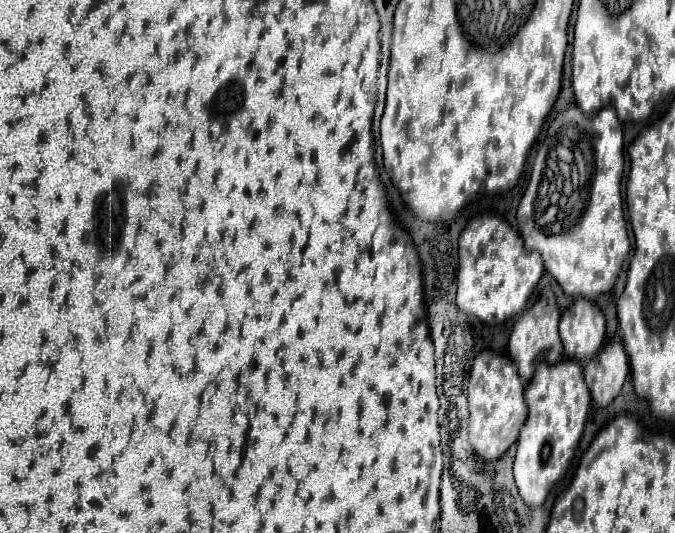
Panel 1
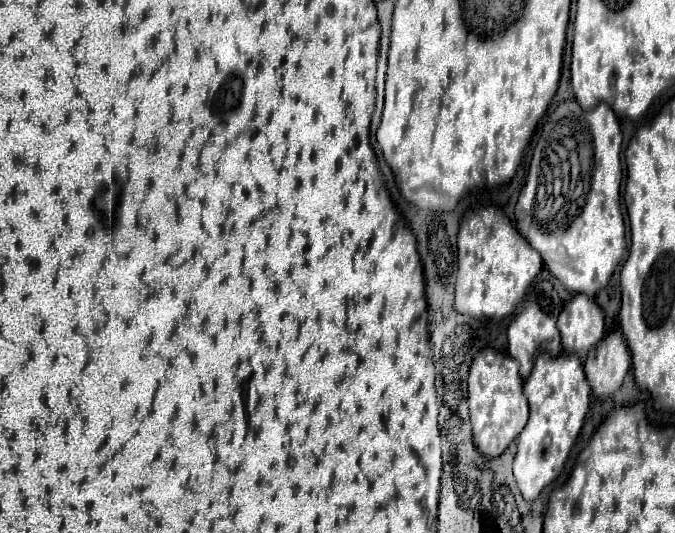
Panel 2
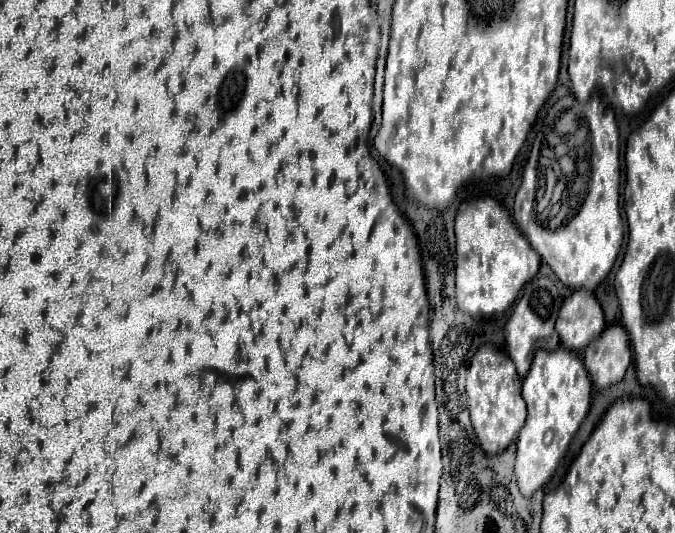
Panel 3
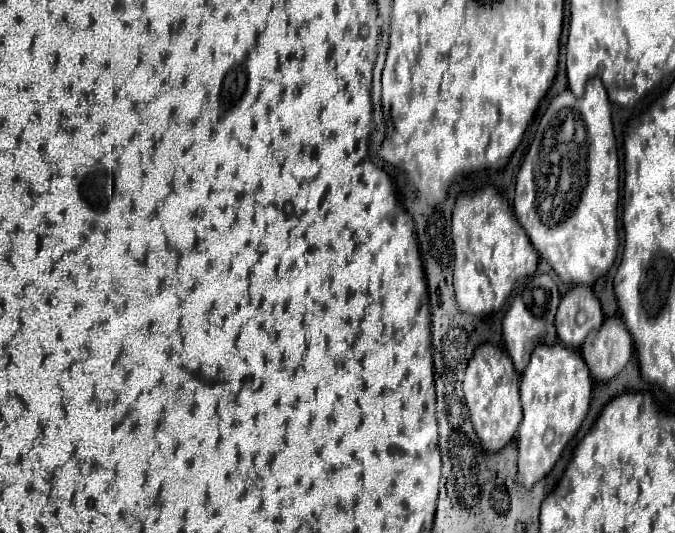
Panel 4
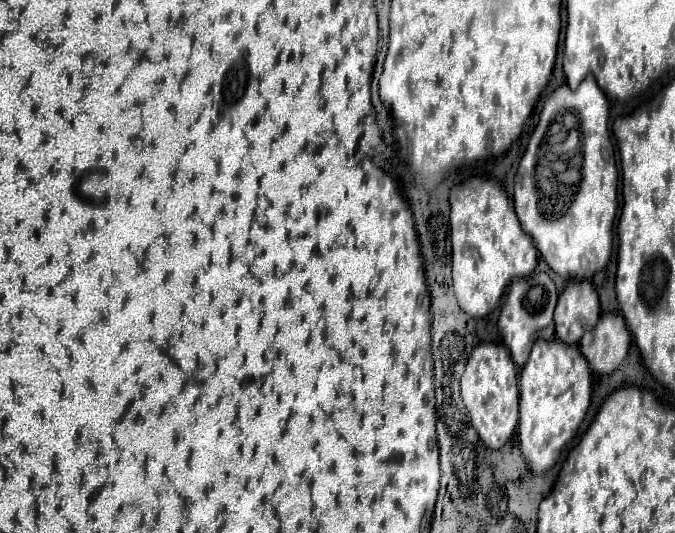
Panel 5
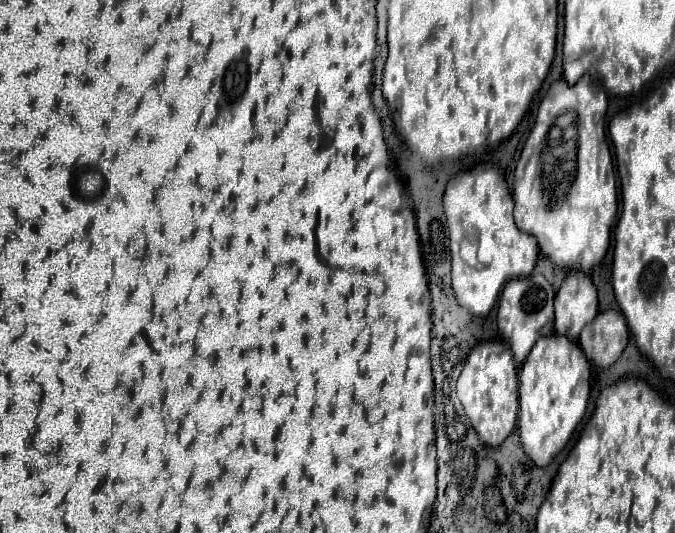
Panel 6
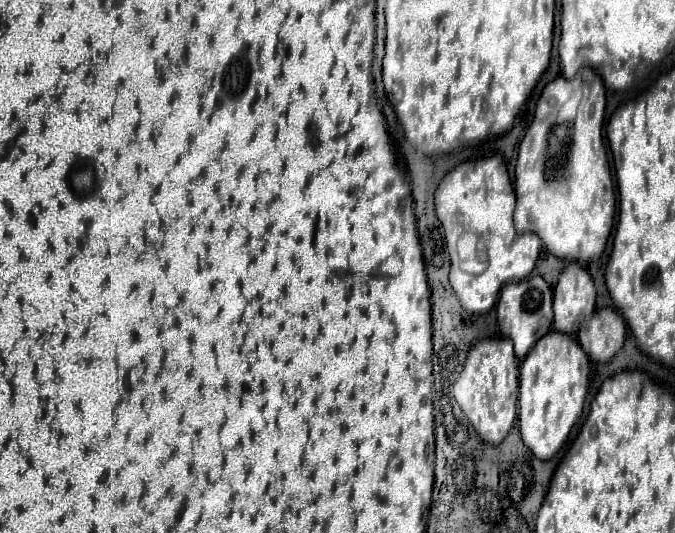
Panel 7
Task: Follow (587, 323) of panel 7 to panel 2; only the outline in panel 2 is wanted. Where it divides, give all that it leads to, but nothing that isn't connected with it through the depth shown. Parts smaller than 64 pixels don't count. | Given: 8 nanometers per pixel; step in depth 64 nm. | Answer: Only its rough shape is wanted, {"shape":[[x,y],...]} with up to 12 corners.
{"shape":[[620,330],[588,352],[584,372],[598,398],[614,394],[630,370]]}

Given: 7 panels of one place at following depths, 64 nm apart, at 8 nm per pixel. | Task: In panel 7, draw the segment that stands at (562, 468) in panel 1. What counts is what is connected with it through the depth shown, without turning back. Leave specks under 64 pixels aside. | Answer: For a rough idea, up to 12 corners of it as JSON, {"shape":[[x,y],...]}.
{"shape":[[550,330],[520,366],[518,424],[552,458],[582,416],[588,354]]}

